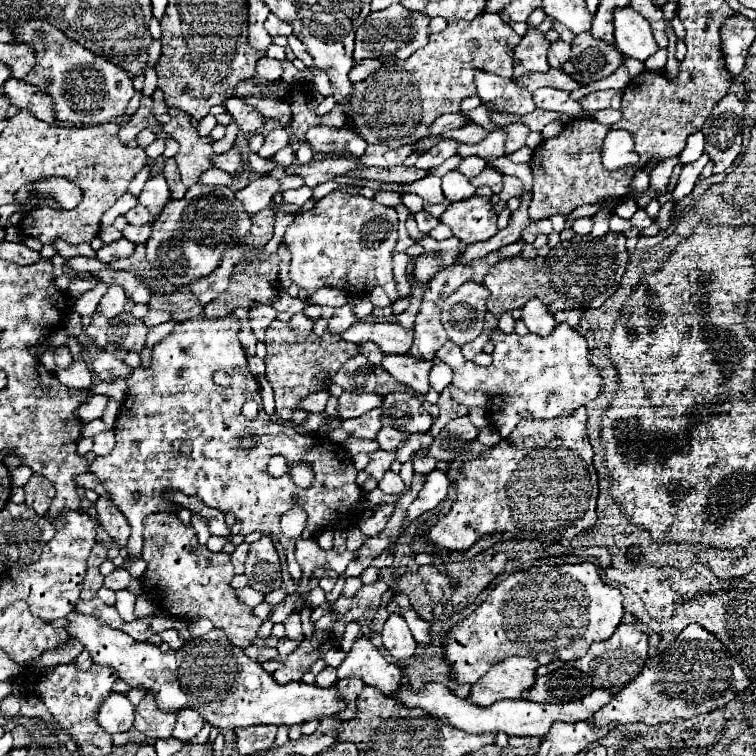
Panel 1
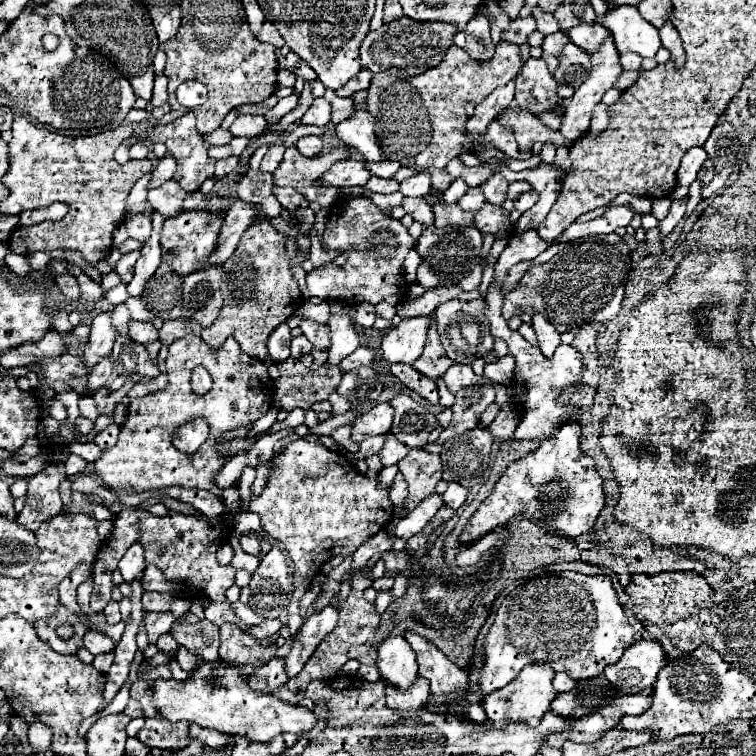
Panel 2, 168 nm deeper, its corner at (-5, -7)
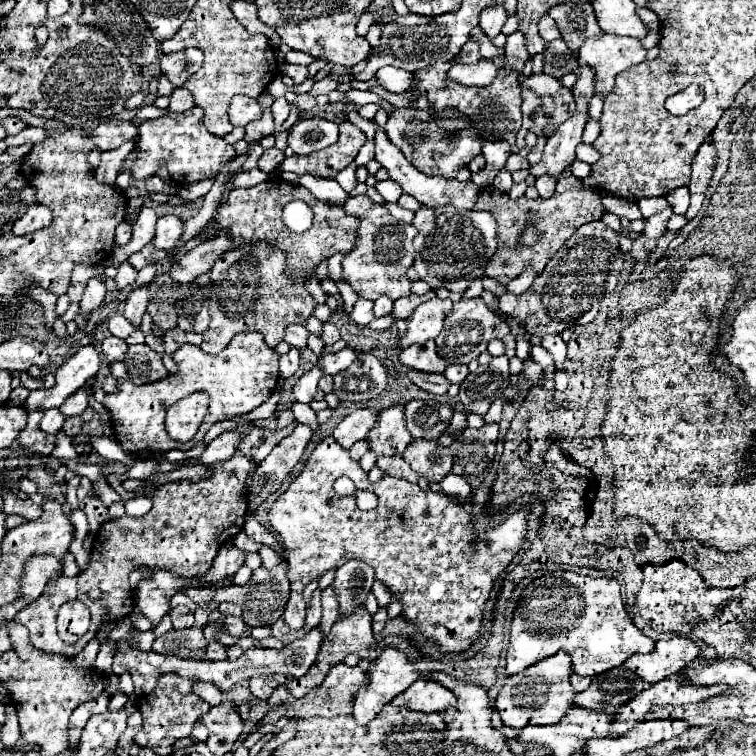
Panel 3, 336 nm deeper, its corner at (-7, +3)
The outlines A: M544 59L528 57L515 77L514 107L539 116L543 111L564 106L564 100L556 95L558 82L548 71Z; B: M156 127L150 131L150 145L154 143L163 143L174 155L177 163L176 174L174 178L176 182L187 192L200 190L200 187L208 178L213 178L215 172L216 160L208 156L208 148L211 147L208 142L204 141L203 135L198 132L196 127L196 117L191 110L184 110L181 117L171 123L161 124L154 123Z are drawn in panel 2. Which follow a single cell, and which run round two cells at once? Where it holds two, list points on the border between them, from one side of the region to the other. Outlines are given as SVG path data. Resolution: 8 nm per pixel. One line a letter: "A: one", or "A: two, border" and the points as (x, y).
A: one
B: one

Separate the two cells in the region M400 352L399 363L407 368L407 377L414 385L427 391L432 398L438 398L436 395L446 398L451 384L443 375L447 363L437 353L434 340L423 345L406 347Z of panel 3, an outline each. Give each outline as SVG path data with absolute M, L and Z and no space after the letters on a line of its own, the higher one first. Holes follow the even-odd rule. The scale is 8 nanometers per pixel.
M429 340L423 345L406 347L400 352L398 360L404 368L424 373L444 374L447 363L437 353L434 340Z
M407 369L407 377L414 385L431 394L432 398L438 398L436 395L446 398L446 392L451 384L443 374L424 373L414 369Z

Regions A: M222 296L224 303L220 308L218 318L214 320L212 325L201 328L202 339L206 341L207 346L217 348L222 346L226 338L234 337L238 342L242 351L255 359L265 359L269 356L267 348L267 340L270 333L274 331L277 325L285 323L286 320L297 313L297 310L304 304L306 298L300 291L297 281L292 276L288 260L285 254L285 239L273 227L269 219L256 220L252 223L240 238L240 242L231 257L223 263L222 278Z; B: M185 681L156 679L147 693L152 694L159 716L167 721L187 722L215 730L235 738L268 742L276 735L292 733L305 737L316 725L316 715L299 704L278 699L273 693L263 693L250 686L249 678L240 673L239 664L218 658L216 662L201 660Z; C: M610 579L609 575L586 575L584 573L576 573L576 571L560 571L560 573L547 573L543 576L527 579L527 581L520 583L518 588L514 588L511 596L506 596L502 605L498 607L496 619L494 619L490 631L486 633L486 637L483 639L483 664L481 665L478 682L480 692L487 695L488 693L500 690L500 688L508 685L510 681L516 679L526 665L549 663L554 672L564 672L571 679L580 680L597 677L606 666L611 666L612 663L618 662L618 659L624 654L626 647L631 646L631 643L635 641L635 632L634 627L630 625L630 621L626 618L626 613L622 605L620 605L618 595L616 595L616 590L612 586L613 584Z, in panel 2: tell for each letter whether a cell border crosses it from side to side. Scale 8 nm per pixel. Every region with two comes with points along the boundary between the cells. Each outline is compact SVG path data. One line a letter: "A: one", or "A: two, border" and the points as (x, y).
A: one
B: one
C: one

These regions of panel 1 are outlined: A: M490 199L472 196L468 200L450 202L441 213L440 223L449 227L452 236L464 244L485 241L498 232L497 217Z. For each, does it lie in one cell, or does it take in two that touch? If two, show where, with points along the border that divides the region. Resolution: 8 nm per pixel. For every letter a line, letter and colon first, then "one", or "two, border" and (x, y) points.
A: one

